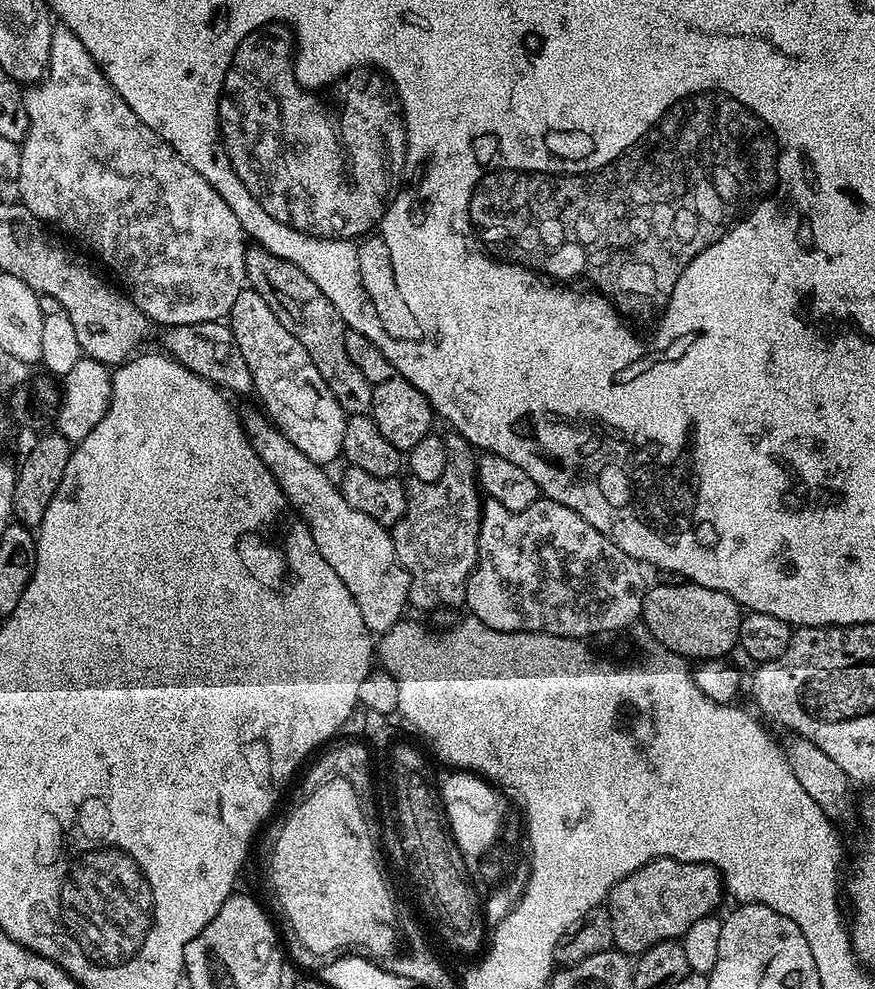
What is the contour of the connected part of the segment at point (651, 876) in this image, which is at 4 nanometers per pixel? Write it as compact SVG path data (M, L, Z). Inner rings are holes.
M661 856L659 860L651 860L637 872L631 872L622 878L609 892L606 907L614 926L613 945L629 957L639 957L650 946L663 940L676 940L684 936L698 918L706 918L717 911L720 895L725 895L723 879L720 872L712 864L683 864L681 860L671 860Z

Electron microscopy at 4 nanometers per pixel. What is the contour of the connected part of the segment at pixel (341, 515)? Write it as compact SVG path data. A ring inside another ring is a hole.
M245 415L242 420L253 450L258 458L262 458L266 470L274 474L282 494L296 515L307 524L314 538L314 546L318 546L318 554L322 554L322 558L330 562L334 574L346 582L346 590L350 590L354 602L358 602L358 610L362 610L365 629L372 634L390 631L399 620L405 619L404 608L409 607L410 590L410 578L398 562L391 531L385 525L374 522L370 514L354 510L334 480L324 473L327 471L306 458L306 454L302 454L302 450L298 450L290 438L281 434L271 420L260 416Z

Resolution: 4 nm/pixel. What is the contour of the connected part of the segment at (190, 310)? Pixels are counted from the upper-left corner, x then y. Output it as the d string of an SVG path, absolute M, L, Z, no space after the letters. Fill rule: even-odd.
M60 26L53 31L50 38L48 70L44 73L44 79L35 86L29 87L23 93L23 98L28 119L28 133L24 135L20 144L22 170L18 181L19 203L29 208L45 225L53 229L61 228L66 235L73 236L80 244L85 244L120 279L119 287L123 289L129 300L136 303L138 310L142 310L142 314L148 316L153 325L186 326L194 322L223 321L231 312L234 301L238 299L238 294L244 292L248 283L246 258L244 257L246 233L242 222L238 222L234 210L230 210L230 206L222 202L214 186L210 186L210 182L206 182L206 178L202 178L198 170L188 165L162 137L154 134L150 126L146 126L136 117L130 110L130 106L126 106L126 102L116 93L114 86L110 86L110 82L104 77L104 73L94 62L94 58L90 58L90 50L86 50L86 46L82 46L80 39L68 28Z

